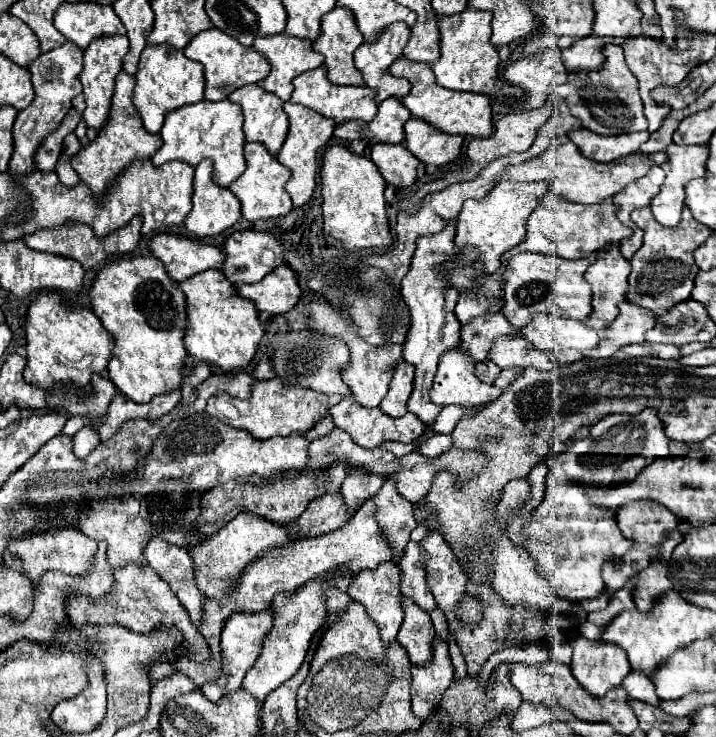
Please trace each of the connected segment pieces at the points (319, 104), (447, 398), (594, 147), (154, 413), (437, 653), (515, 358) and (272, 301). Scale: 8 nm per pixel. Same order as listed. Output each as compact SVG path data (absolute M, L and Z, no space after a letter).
M317 68L311 72L303 72L299 74L299 78L293 80L293 94L291 94L291 102L293 104L303 104L311 110L315 110L317 114L323 114L331 120L335 120L335 124L345 124L349 120L363 120L363 122L371 122L371 118L375 118L377 114L377 104L373 102L373 90L367 86L335 86L327 80L325 76L325 68Z
M459 346L443 354L435 376L435 404L477 406L499 398L499 388L483 384L475 376L475 360Z
M575 130L569 132L569 138L573 144L579 146L579 150L587 158L595 158L597 162L611 162L621 156L629 156L639 152L639 146L647 142L649 132L631 132L631 134L619 134L619 136L601 136L591 130Z
M117 394L109 406L103 426L99 426L101 441L107 442L111 436L115 436L115 430L119 430L119 426L123 426L125 420L157 419L162 417L163 413L162 400L156 400L156 396L149 404L135 404L129 398L123 398L123 394Z
M435 640L433 646L433 666L411 668L411 696L413 696L413 714L419 720L425 720L439 706L447 686L453 682L453 664L443 640Z
M519 334L515 338L497 338L491 352L489 352L489 360L493 360L499 368L509 370L509 368L527 368L533 366L531 358L533 356L533 346Z
M279 266L261 282L243 284L237 288L237 292L253 300L261 312L267 312L271 316L287 314L301 298L297 276L289 266Z

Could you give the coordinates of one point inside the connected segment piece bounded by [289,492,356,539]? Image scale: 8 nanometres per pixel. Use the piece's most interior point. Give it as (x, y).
(329, 512)

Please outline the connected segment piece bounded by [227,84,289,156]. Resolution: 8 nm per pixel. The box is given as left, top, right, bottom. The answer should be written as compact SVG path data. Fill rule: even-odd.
M257 84L237 88L229 94L231 102L243 110L243 132L247 142L261 142L269 154L277 154L289 130L289 118L283 112L283 100L271 92L263 92Z

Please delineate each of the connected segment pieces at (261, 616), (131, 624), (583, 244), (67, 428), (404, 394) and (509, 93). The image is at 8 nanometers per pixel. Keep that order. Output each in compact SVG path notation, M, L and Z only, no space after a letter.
M273 610L267 612L257 612L257 614L233 614L223 628L221 634L221 646L223 646L223 656L225 656L225 666L223 666L223 674L219 676L219 680L215 684L205 684L201 686L203 694L211 700L211 702L219 702L223 696L241 690L241 682L245 672L255 664L257 656L263 650L263 642L267 638L267 634L271 632L273 626Z
M125 566L121 570L115 570L115 586L113 590L99 598L89 600L87 596L73 596L67 598L67 614L71 618L71 624L75 630L81 630L87 624L93 626L123 626L131 632L139 634L151 634L159 628L177 628L183 634L183 642L171 650L171 654L163 654L163 658L191 658L195 662L207 662L211 658L209 646L201 632L193 626L189 620L189 614L183 610L181 602L175 598L167 582L157 578L157 574L149 566Z
M547 192L547 196L541 200L541 204L535 208L535 212L527 220L527 238L515 246L511 252L507 252L501 258L501 268L490 275L494 280L504 283L504 271L507 268L507 261L517 252L543 252L543 254L553 254L559 258L569 258L569 260L579 260L585 258L587 254L607 246L607 244L619 244L621 240L629 238L633 230L619 222L615 214L615 204L613 198L607 198L601 204L593 206L583 206L583 204L571 204L565 198L559 198L557 194Z
M69 418L66 422L62 433L68 436L74 436L76 432L87 426L87 420L85 418Z
M403 360L395 368L389 392L379 404L379 408L391 418L401 418L407 412L407 400L411 396L411 390L413 390L413 366Z
M463 10L461 14L453 14L447 18L439 18L439 46L441 56L433 64L435 80L439 86L449 90L465 90L465 92L479 92L479 94L497 94L503 98L513 98L519 102L523 96L521 90L507 90L505 82L497 76L499 54L497 48L489 44L491 36L491 14L483 10Z

